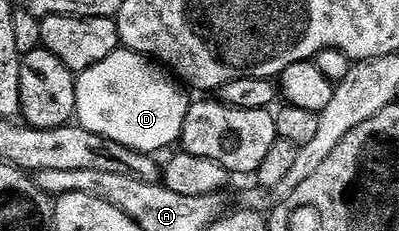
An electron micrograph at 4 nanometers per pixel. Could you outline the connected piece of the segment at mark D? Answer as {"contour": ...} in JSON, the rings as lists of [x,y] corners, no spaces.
{"contour":[[[125,47],[81,70],[74,86],[77,124],[95,138],[107,137],[107,142],[151,155],[181,138],[186,112],[192,104],[191,98],[186,98],[187,90],[157,60]]]}

